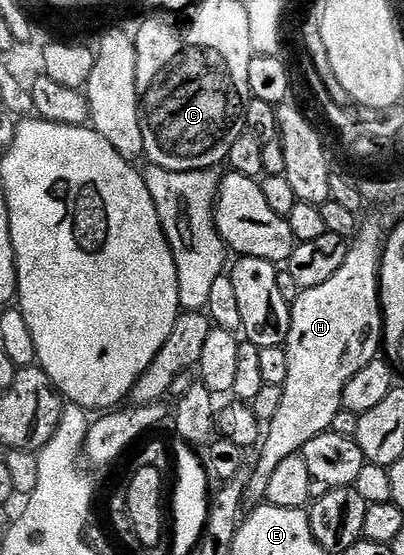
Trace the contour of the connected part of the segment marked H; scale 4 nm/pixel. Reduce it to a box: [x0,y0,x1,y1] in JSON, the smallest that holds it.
[245,224,384,506]

